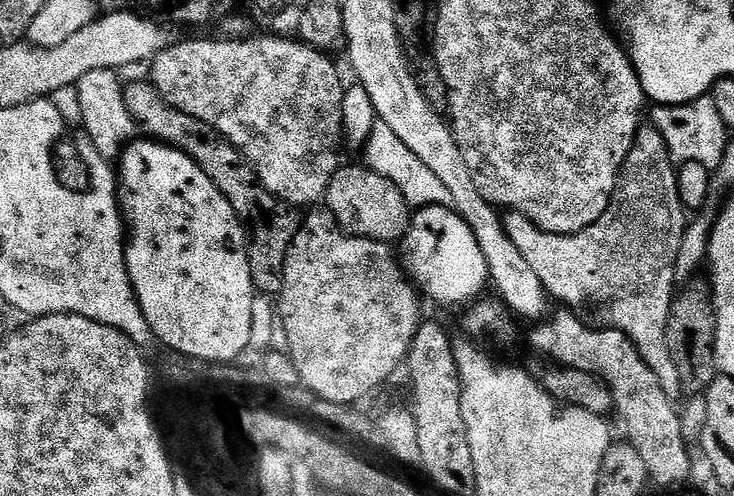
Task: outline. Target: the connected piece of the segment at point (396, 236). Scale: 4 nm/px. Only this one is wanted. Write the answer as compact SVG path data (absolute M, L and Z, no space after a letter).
M341 166L334 174L330 186L326 190L326 207L334 214L340 227L349 236L365 236L368 240L383 240L385 242L399 241L402 228L391 220L392 208L405 207L405 202L399 190L389 183L386 177L379 176L376 172L365 166L347 168Z

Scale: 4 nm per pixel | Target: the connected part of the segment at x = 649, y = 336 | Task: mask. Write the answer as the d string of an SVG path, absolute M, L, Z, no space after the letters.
M653 126L641 127L636 133L636 144L630 150L626 162L616 181L616 189L612 195L610 206L596 224L591 224L584 231L584 240L572 248L572 296L564 296L561 305L572 310L581 310L591 300L604 304L605 325L617 328L625 336L629 336L640 356L654 370L658 382L670 394L681 391L682 375L676 366L674 353L668 338L668 319L672 298L677 291L676 263L678 262L678 246L682 246L682 234L686 227L686 209L680 203L676 174L678 168L668 152L667 142L662 134Z

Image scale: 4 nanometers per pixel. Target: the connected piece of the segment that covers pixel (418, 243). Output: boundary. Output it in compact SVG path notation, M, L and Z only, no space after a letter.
M443 204L421 208L415 213L412 225L406 228L402 236L402 243L398 248L398 259L413 285L417 289L424 288L423 295L436 304L464 304L471 305L485 295L484 287L489 287L490 277L488 263L470 230L470 226L463 220L459 212Z

